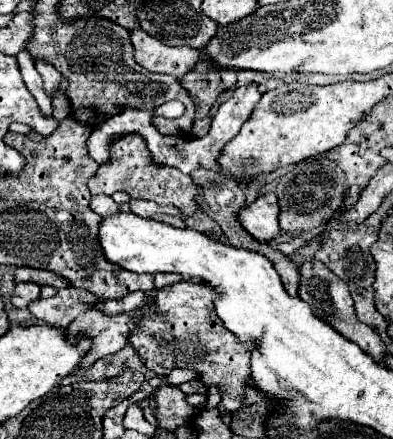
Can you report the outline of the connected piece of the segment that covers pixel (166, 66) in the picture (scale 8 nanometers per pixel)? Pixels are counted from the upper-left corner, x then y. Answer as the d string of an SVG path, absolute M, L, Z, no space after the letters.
M131 30L131 40L135 46L135 60L151 72L163 72L181 80L195 64L203 58L203 50L181 46L169 48L145 30Z

